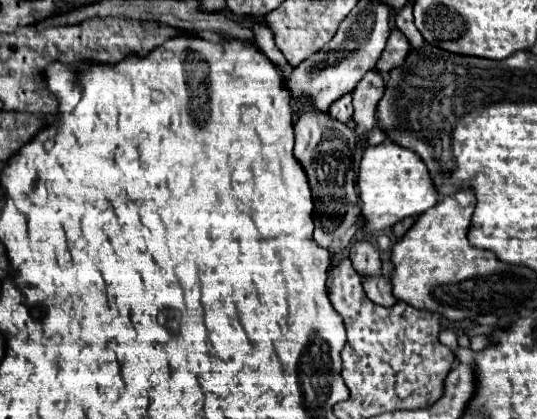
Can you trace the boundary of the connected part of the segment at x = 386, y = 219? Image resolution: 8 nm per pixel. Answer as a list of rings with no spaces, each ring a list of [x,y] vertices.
[[[390,141],[364,149],[358,187],[362,199],[362,215],[366,219],[366,233],[390,229],[404,217],[418,217],[438,203],[438,191],[432,183],[426,163],[414,151]]]

